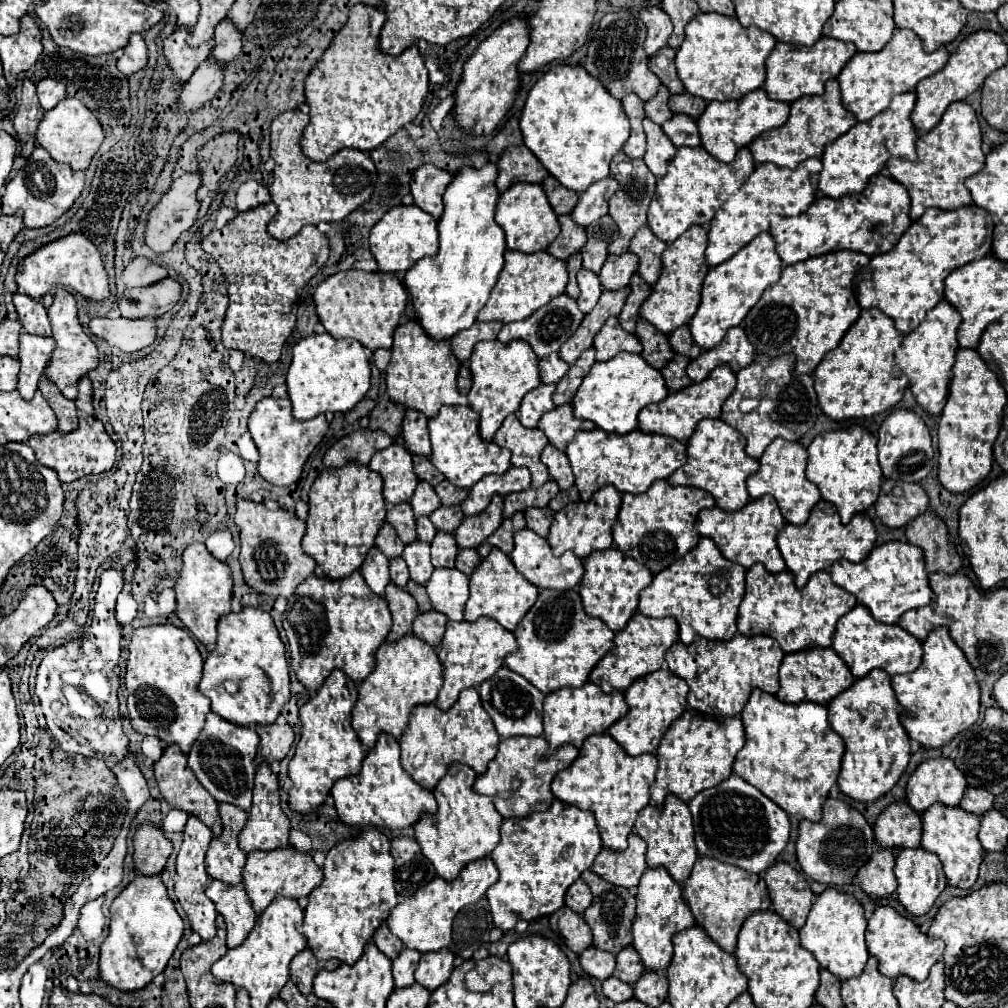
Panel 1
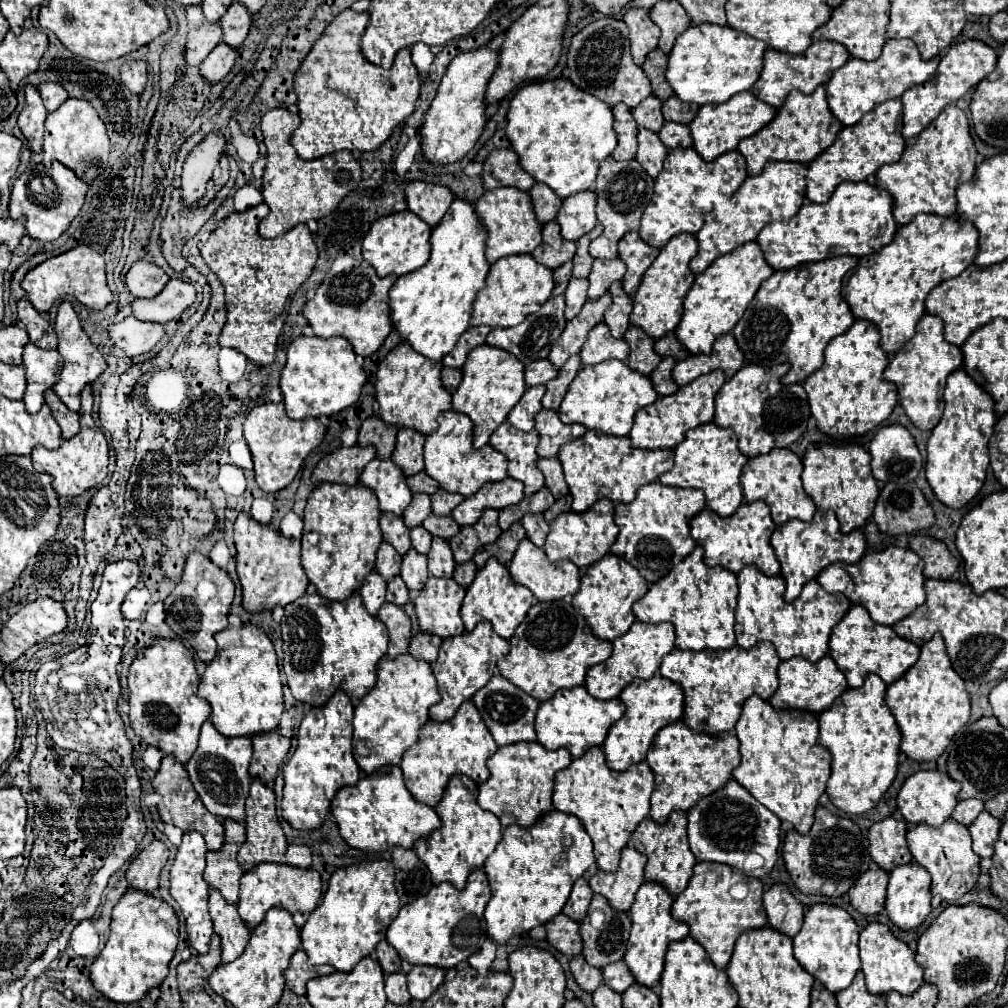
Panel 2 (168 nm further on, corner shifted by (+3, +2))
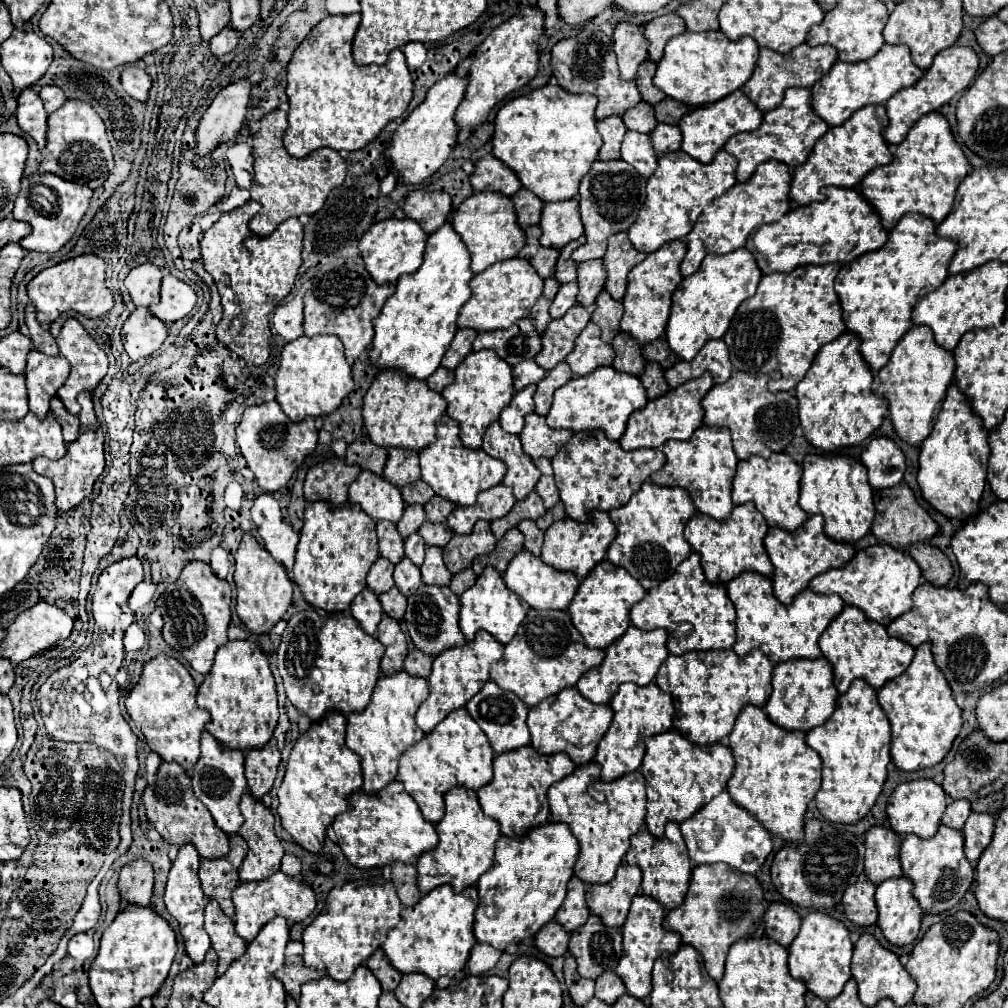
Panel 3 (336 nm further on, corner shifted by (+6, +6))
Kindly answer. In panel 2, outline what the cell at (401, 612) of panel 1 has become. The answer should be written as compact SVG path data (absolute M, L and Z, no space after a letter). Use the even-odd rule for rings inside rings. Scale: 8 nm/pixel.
M383 603L377 617L387 625L389 629L389 657L407 653L409 639L411 639L411 619L403 611L403 607L393 603Z

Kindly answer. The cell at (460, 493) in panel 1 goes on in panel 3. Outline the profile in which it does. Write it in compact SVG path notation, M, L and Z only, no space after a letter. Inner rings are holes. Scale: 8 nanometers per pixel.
M434 497L432 501L428 501L424 505L424 511L426 511L426 519L430 523L444 523L446 517L456 509L454 503L448 503L448 499L440 499L440 497Z

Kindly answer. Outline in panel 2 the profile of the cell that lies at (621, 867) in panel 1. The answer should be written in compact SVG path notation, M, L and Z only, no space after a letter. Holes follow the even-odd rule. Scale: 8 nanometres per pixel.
M627 845L621 851L621 863L617 871L605 873L597 869L589 879L589 885L593 893L605 895L613 909L629 911L629 907L633 905L633 897L643 883L645 863L647 863L647 857L639 853L635 847Z

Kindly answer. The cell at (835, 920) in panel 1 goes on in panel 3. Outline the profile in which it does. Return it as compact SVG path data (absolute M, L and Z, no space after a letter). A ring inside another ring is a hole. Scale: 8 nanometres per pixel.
M814 911L802 921L798 937L788 947L790 975L794 979L804 981L806 989L810 993L814 993L816 997L820 997L822 1001L830 1001L842 993L844 983L850 979L852 949L854 949L854 945L850 941L848 929L840 921L828 917L820 911Z

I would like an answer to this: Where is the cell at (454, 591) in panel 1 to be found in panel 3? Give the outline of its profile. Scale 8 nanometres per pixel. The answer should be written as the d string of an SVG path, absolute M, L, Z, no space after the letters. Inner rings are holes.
M422 585L416 595L408 597L408 609L404 615L406 629L410 639L418 651L424 651L430 657L440 655L446 649L462 647L466 643L464 635L458 629L458 613L460 613L460 599L452 595L448 587L426 587Z

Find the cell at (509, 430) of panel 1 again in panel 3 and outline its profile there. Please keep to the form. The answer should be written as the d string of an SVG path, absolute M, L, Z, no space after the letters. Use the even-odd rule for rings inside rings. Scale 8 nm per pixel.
M494 421L486 435L484 435L484 445L482 451L486 451L490 457L500 459L506 463L506 475L502 479L502 485L508 485L514 491L516 501L522 501L538 483L540 471L536 465L524 455L522 443L518 435L508 435L498 421Z

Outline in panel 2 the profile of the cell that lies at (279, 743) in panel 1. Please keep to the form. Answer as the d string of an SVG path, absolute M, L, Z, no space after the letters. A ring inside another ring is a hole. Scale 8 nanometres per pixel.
M267 731L267 733L253 735L251 741L253 741L253 759L251 759L249 773L255 779L269 783L275 779L279 765L289 753L291 747L289 739L277 731Z

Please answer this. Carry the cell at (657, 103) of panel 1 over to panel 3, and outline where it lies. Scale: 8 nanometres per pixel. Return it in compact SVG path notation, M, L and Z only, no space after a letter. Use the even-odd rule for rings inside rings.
M640 101L630 111L626 111L622 115L622 121L624 121L626 129L640 131L640 133L652 133L654 127L658 125L658 121L654 117L654 107L648 105L648 103L644 103L644 101Z

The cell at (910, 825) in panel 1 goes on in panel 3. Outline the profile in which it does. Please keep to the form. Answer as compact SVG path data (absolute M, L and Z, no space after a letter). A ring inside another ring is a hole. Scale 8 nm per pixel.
M882 825L872 827L866 833L864 845L866 845L866 853L864 853L864 875L868 877L868 881L872 881L874 885L880 885L886 879L900 877L900 863L896 863L896 855L900 851L900 837L892 829L886 829Z

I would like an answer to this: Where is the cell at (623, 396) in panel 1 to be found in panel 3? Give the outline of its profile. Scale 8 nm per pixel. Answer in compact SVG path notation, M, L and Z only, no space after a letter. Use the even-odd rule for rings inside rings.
M600 367L586 377L572 377L554 393L554 403L546 415L546 423L552 429L570 429L574 433L598 429L604 431L608 439L618 441L626 431L628 417L646 403L648 399L638 377L620 375L620 371L612 371L612 367Z

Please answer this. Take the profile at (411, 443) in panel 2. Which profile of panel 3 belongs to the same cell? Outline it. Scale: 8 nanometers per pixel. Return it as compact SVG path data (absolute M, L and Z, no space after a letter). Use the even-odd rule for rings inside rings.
M388 451L388 461L382 477L396 487L404 487L418 481L420 479L418 455L412 455L412 451Z

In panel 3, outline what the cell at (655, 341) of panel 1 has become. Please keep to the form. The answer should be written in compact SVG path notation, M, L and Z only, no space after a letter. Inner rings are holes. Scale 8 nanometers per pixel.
M618 333L612 341L612 347L616 351L612 367L616 371L640 377L644 371L644 365L646 365L646 359L642 357L640 345L628 333Z

